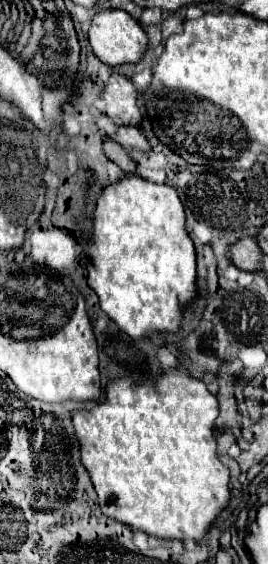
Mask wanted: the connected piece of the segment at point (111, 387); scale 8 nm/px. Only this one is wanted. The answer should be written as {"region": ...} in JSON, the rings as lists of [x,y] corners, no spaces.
{"region":[[[176,367],[174,371],[162,371],[160,377],[154,381],[154,385],[150,387],[148,383],[134,383],[128,377],[122,379],[112,379],[106,385],[106,401],[102,405],[96,405],[92,409],[76,409],[72,411],[72,425],[80,443],[80,461],[84,463],[86,471],[90,473],[92,485],[98,493],[98,505],[102,509],[104,515],[150,535],[158,535],[158,537],[174,537],[174,539],[202,539],[206,535],[206,531],[210,529],[210,525],[214,523],[214,519],[220,515],[220,511],[226,507],[226,503],[230,501],[230,489],[228,489],[228,479],[230,473],[228,469],[220,463],[218,455],[216,455],[216,439],[214,439],[214,419],[218,417],[218,401],[216,397],[206,389],[206,385],[200,379],[194,379],[186,373],[180,373],[180,369]]]}

